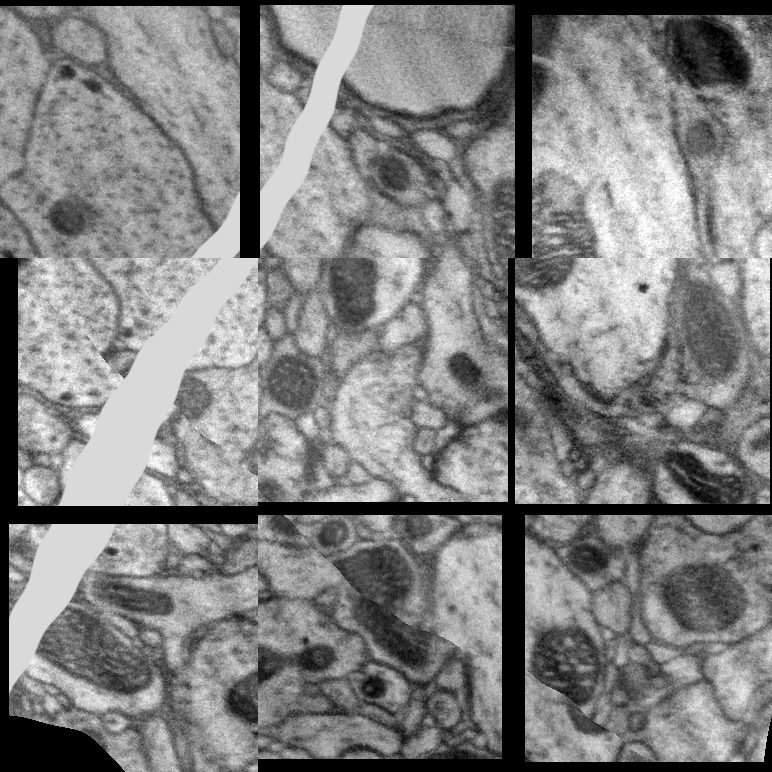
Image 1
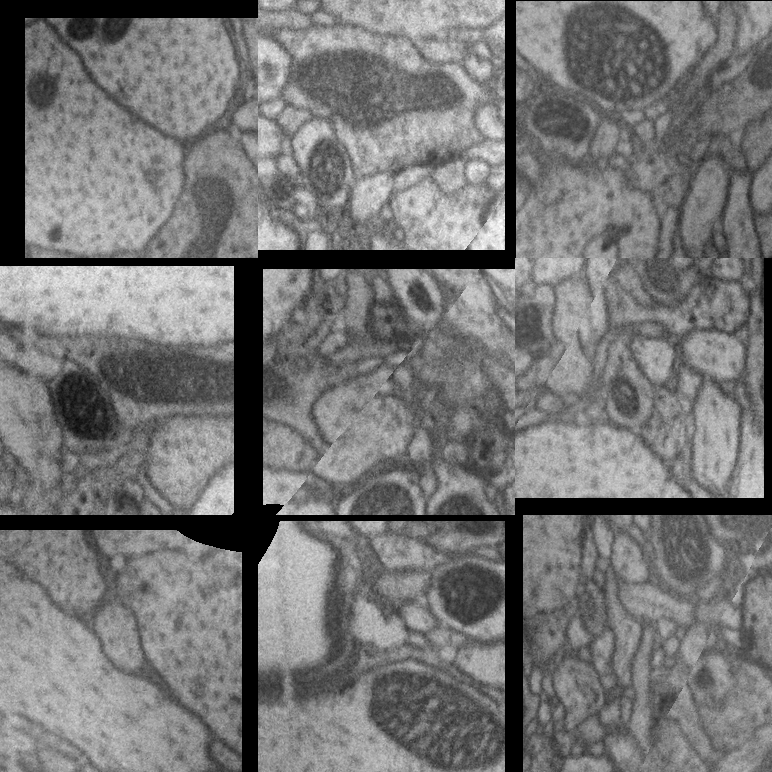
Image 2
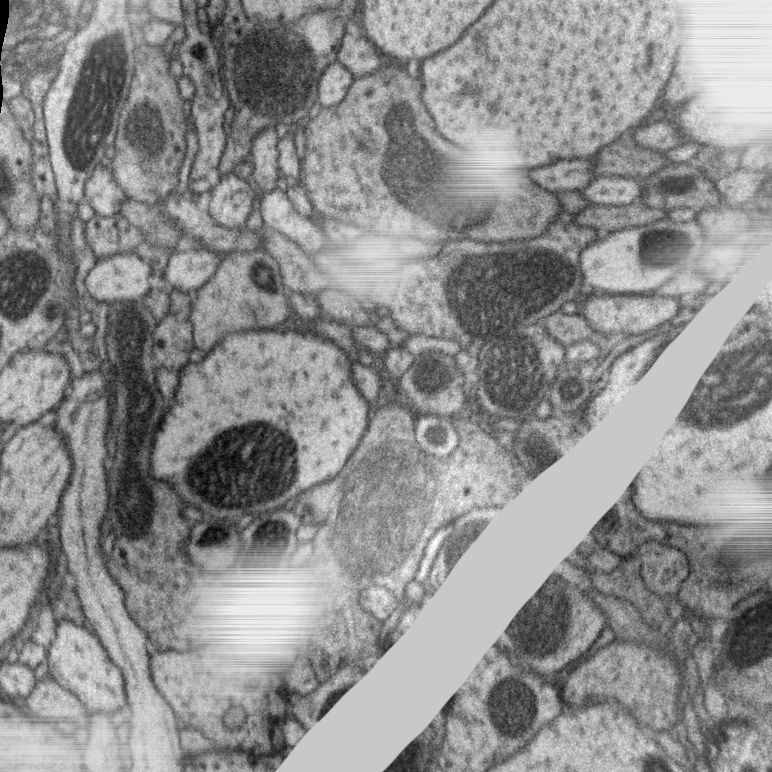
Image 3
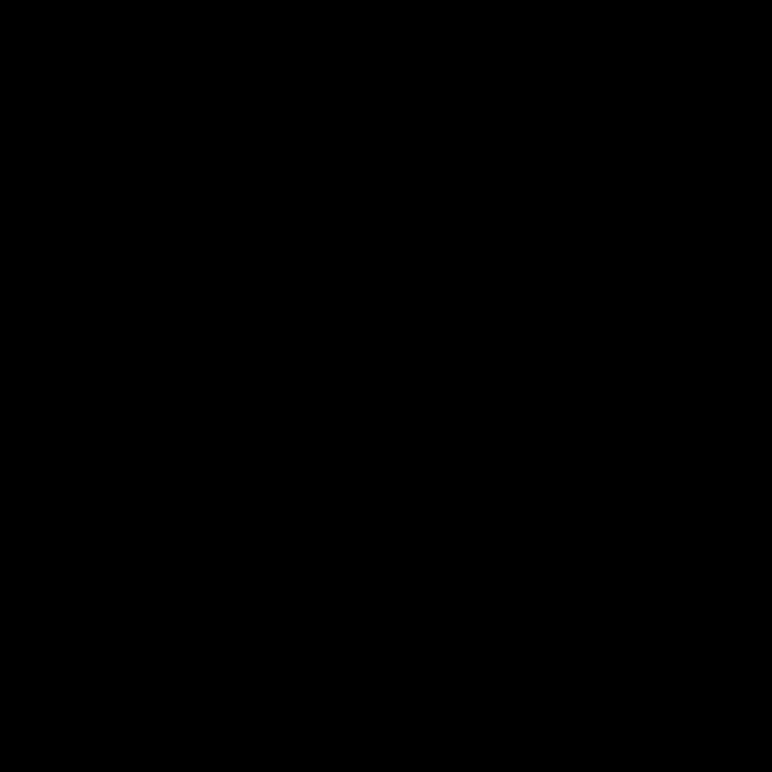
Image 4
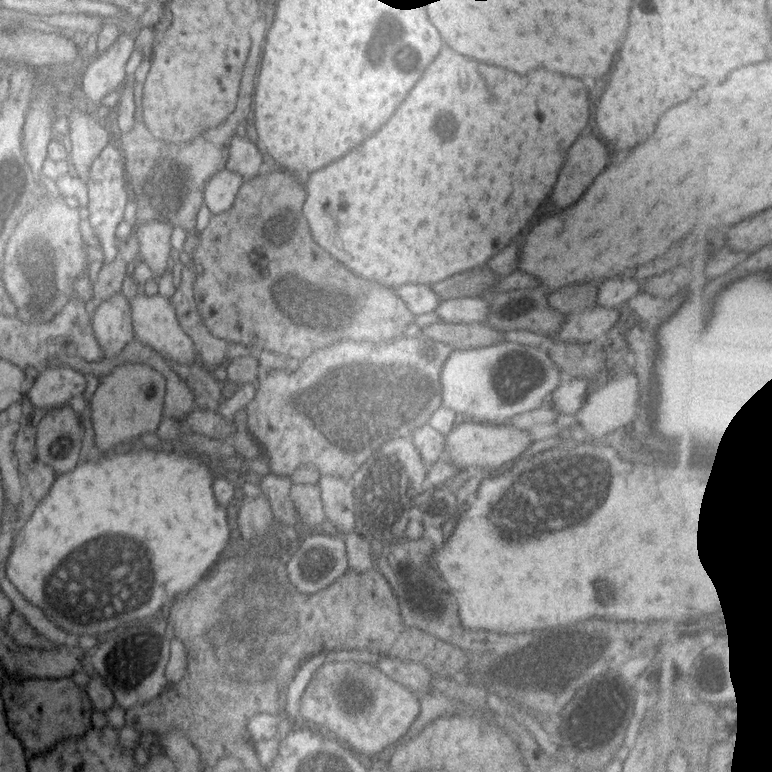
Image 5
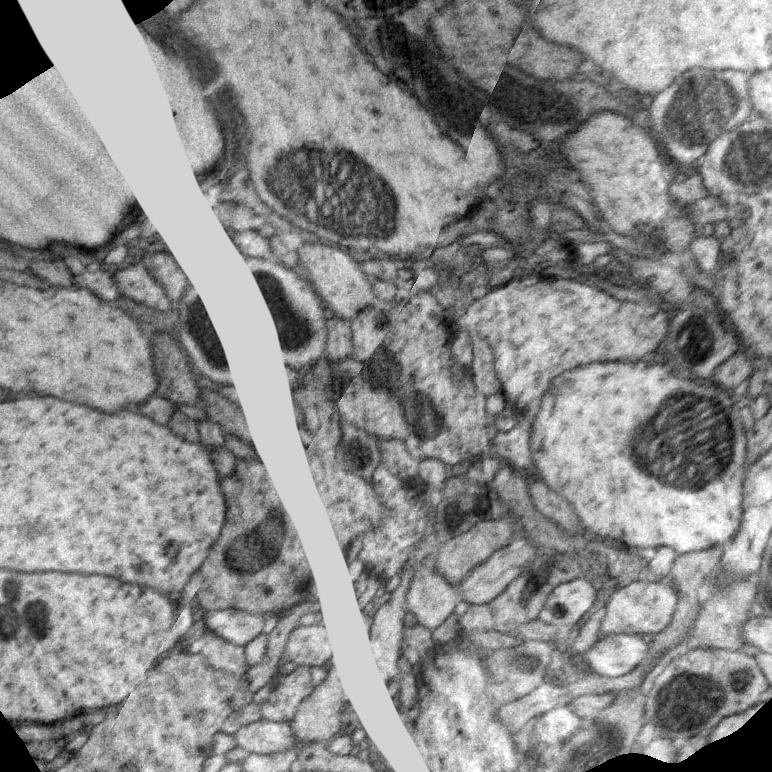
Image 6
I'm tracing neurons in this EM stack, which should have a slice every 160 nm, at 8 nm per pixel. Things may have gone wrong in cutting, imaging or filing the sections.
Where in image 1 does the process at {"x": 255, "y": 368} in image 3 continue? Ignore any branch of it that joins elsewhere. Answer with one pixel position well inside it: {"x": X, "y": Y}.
{"x": 531, "y": 663}

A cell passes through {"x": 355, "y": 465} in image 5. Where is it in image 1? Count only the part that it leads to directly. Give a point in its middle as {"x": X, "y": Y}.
{"x": 383, "y": 442}

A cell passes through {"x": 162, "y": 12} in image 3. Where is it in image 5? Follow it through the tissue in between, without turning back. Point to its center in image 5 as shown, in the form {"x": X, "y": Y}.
{"x": 89, "y": 137}

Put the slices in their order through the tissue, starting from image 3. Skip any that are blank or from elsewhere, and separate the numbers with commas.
3, 5, 2, 6, 1

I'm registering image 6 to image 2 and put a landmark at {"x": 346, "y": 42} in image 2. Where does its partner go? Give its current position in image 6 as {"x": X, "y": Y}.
{"x": 309, "y": 416}

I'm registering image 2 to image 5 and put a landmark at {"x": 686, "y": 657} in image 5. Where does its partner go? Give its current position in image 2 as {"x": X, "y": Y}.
{"x": 10, "y": 353}

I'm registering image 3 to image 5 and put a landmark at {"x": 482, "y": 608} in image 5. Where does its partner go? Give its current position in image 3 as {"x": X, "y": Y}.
{"x": 658, "y": 521}

